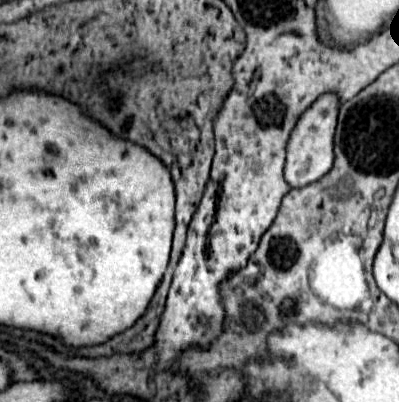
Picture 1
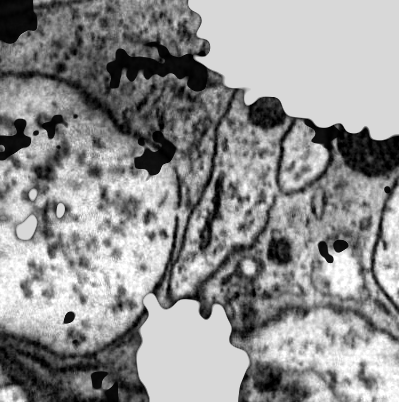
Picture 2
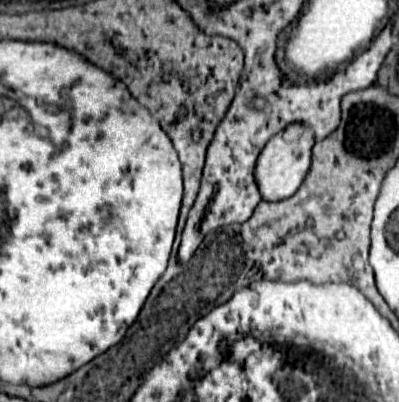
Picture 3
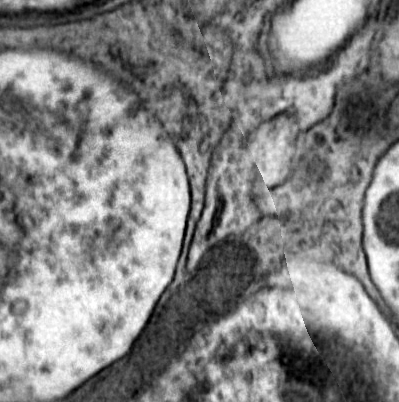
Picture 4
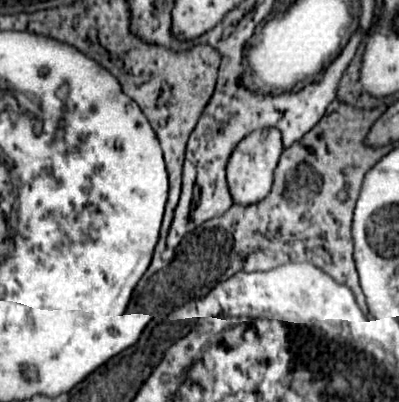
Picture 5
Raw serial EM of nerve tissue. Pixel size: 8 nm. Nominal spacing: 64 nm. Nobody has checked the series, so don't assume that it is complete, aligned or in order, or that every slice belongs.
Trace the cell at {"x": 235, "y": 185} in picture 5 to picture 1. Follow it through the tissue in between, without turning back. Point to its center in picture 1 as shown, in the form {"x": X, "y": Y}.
{"x": 310, "y": 149}

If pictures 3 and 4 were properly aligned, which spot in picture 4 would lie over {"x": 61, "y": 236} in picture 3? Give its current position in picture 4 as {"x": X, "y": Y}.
{"x": 68, "y": 249}

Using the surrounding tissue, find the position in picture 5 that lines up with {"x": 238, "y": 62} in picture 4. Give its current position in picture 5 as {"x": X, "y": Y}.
{"x": 230, "y": 74}

